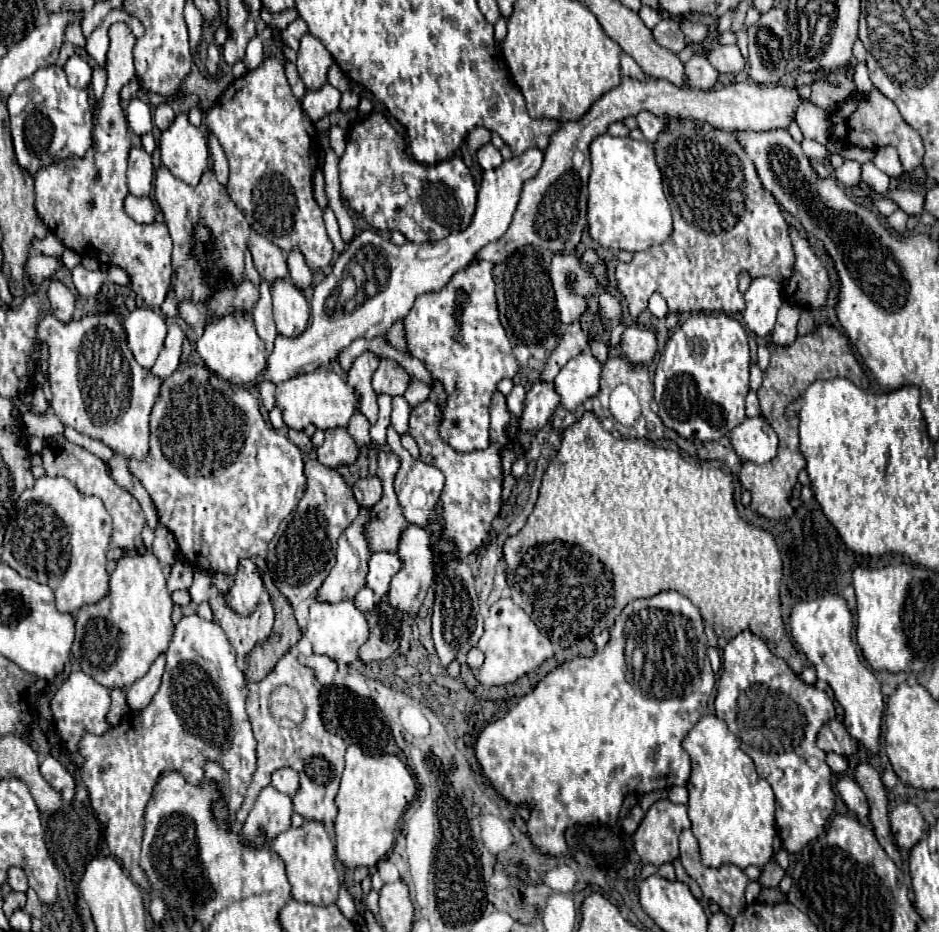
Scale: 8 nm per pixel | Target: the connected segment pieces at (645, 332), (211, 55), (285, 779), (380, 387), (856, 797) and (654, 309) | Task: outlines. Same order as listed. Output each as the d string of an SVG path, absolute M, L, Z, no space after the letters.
M629 325L621 335L619 347L633 365L647 365L657 351L657 339L651 329Z
M209 43L209 47L207 47L207 71L211 75L215 73L213 69L217 69L219 61L221 61L221 47L215 45L215 43Z
M283 767L283 769L277 769L273 773L273 787L281 793L287 793L289 797L293 797L297 791L299 791L299 775L295 769L291 767Z
M383 359L371 379L376 394L387 393L391 397L403 395L409 381L411 377L407 375L407 371L391 359Z
M843 773L843 775L839 775L839 781L837 781L835 789L841 795L843 803L849 807L849 811L853 811L859 819L867 821L869 805L867 805L867 799L865 799L861 787L855 783L855 779L849 777L847 773Z
M659 293L651 295L651 299L649 299L649 311L651 311L655 317L659 317L659 319L665 319L665 317L667 317L669 309L667 309L665 299L663 299Z

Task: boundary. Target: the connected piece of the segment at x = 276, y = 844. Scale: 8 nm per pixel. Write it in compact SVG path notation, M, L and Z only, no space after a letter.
M307 821L303 827L291 827L273 841L273 851L283 859L287 869L287 879L291 885L291 895L299 903L309 903L317 907L335 905L339 895L339 873L335 869L335 845L329 839L323 823Z

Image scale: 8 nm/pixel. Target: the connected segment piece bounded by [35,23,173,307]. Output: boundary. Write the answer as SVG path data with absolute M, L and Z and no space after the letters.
M113 23L109 27L109 51L107 51L107 61L105 61L105 71L107 71L107 87L103 101L95 107L95 117L93 117L93 147L87 151L83 159L67 159L67 161L57 161L49 167L43 167L35 175L35 209L43 223L65 243L65 247L77 251L81 257L93 257L101 259L101 263L107 265L117 265L123 271L129 273L131 277L131 289L151 307L159 307L165 301L167 289L169 289L169 279L173 273L171 267L171 237L167 231L165 223L151 223L151 225L141 225L135 223L123 209L123 199L127 197L127 157L131 149L131 133L127 125L127 117L121 109L119 101L119 91L125 83L129 83L135 77L133 69L133 45L135 45L135 35L131 33L127 23Z

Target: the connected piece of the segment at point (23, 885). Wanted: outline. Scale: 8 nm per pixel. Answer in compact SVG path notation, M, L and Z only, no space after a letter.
M11 867L11 871L7 873L7 883L13 891L27 891L27 877L23 875L23 871L19 871L19 867Z

